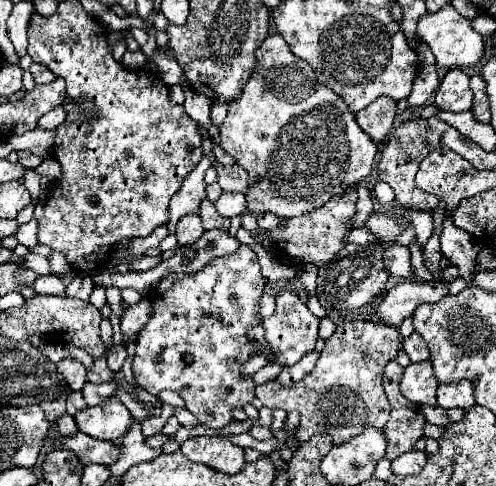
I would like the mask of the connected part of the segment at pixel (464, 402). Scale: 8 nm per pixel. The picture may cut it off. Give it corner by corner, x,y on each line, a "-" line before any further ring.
470,381
458,383
440,383
438,385
438,405
444,409
460,407
470,409
474,403
474,385

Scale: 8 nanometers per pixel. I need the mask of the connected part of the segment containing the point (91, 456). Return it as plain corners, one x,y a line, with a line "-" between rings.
78,433
74,437
60,437
60,445
64,449
72,449
80,457
82,465
88,463
112,465
120,457
120,445
108,441
96,441
84,433

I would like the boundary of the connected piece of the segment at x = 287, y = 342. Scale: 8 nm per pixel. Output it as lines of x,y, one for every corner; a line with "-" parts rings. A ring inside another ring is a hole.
282,291
276,295
276,311
262,321
262,327
266,329
266,339
270,347
276,353
276,361
280,365
296,365
306,353
314,351
316,339
318,339
318,323
320,319
310,313
310,309
300,301
300,297
292,291

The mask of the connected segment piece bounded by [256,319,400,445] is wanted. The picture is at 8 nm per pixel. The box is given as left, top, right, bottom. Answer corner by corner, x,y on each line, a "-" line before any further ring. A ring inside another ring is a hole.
348,321
340,325
320,353
316,367
296,385
282,387
278,381
256,387
256,397
268,409
298,411
298,441
304,443
316,433
334,437
334,445
342,445
366,427
382,429
390,417
390,405
382,389
382,371
400,351
400,333
396,327
378,325
372,321

